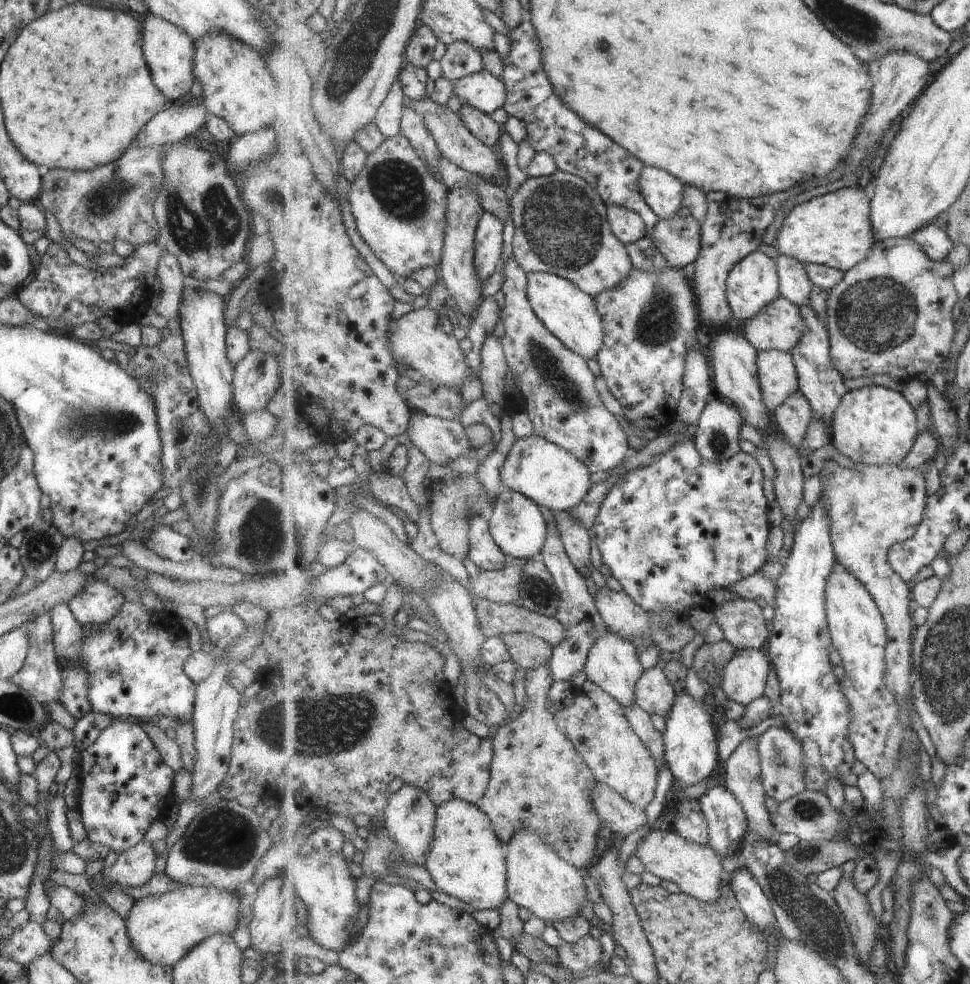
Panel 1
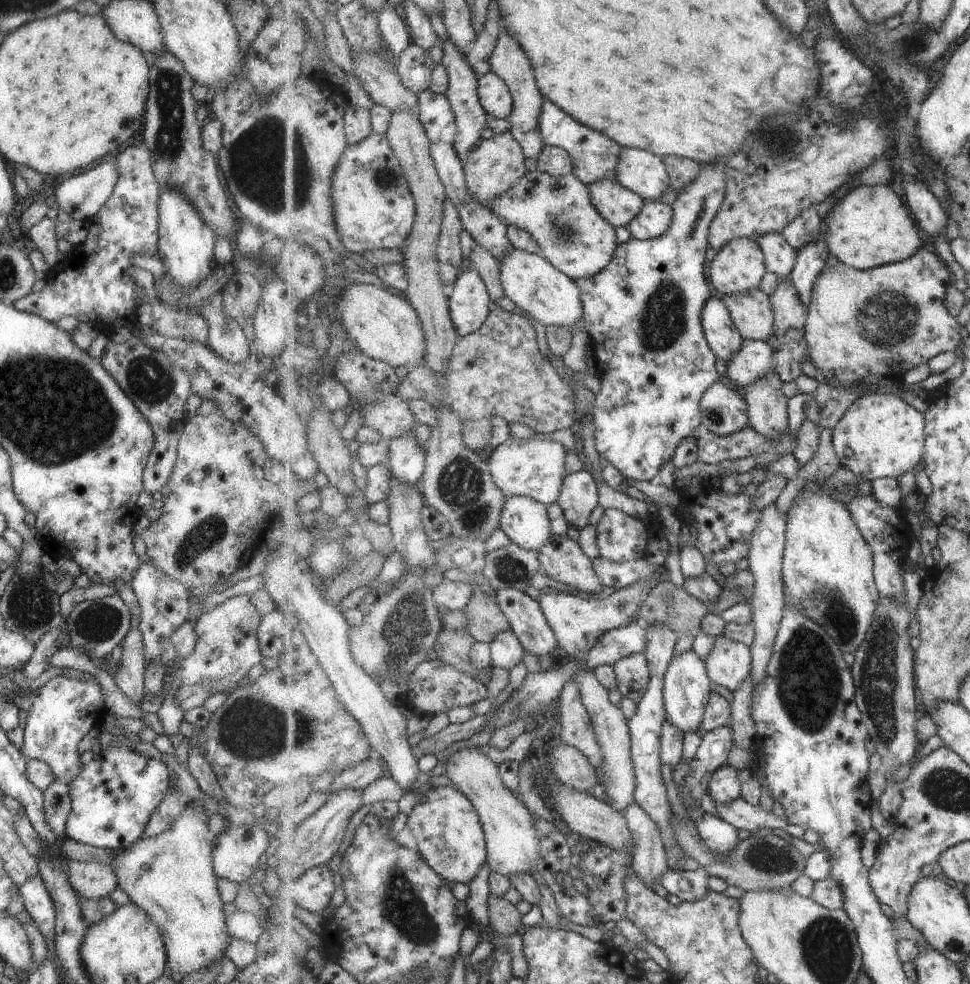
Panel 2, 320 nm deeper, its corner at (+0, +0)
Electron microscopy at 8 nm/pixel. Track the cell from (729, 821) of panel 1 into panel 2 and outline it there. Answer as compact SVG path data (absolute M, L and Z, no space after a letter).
M729 764L719 766L712 774L708 789L715 801L728 803L739 799L742 793L739 771Z

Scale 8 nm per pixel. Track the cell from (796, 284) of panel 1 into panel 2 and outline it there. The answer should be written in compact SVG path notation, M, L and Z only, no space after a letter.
M763 234L757 241L766 256L768 272L774 272L778 278L789 277L795 268L798 252L789 244L784 234Z

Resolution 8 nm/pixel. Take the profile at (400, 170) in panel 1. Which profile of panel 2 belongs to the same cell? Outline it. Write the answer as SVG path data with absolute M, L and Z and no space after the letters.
M373 131L364 141L349 144L333 180L334 217L346 249L357 254L377 249L399 251L414 229L417 206L406 172L387 134Z

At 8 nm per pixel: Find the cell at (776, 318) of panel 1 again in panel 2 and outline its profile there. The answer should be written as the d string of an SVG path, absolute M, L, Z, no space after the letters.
M763 290L719 296L730 310L735 326L746 339L767 341L774 333L774 310Z

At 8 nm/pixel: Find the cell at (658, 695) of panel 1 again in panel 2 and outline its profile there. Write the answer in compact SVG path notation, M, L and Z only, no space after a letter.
M645 653L622 658L612 665L617 677L618 691L638 704L650 685L650 666Z

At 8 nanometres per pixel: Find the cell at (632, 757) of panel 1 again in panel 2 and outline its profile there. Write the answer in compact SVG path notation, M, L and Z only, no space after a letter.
M636 802L625 810L624 817L635 844L632 852L632 870L648 887L661 884L663 875L669 869L661 827Z

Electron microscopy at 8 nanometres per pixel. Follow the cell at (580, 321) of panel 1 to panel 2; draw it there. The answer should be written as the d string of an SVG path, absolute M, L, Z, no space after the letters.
M513 247L500 260L500 281L506 296L521 310L546 326L578 325L583 318L582 290L545 257Z

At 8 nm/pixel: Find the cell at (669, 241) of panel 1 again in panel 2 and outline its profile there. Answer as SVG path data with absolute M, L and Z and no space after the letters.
M650 202L643 205L637 217L626 226L633 239L646 241L663 236L672 225L672 205Z

